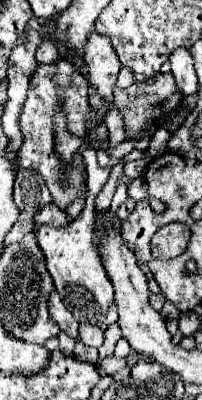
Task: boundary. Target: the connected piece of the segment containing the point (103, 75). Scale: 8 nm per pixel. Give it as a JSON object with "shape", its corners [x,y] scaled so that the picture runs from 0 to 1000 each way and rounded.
{"shape":[[[460,75],[431,95],[411,135],[421,135],[411,150],[441,175],[431,185],[441,210],[460,210],[530,255],[559,255],[550,230],[569,215],[579,185],[599,175],[599,155],[579,150],[579,135],[550,115],[540,90],[510,90],[480,75]]]}

